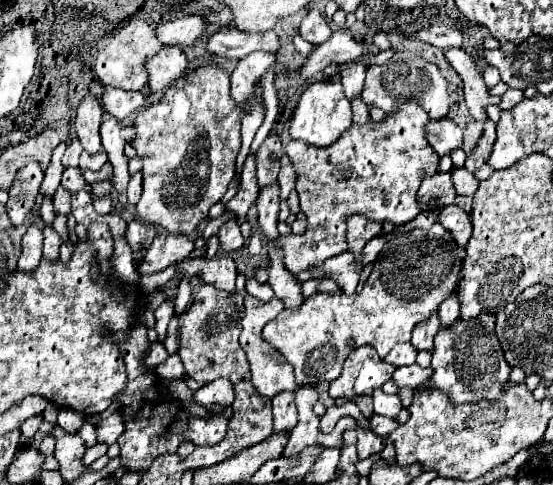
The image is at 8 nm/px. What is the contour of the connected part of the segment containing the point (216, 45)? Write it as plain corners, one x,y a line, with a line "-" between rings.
222,27
208,37
206,49
212,55
240,61
240,59
244,59
244,55
248,55
252,51
278,53
280,37
274,30
264,31
260,35
244,35
242,31
236,31
234,27

